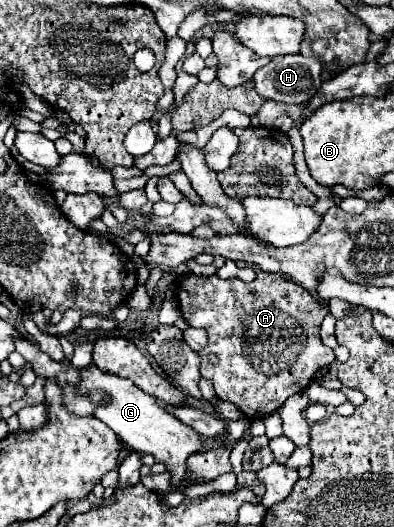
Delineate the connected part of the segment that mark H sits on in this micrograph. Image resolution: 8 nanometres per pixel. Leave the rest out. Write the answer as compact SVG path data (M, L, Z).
M281 55L273 57L269 65L259 69L253 77L255 89L263 99L273 99L281 103L307 103L313 93L321 85L321 61L317 57L303 57L303 55Z

